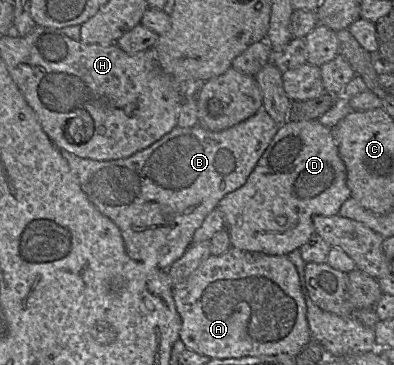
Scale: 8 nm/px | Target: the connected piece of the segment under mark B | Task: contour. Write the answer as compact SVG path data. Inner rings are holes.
M260 109L256 114L243 122L219 132L212 132L196 125L191 128L181 128L176 126L169 133L164 135L160 140L153 143L130 157L117 160L93 160L89 158L78 157L65 149L59 149L62 156L66 159L72 173L76 176L82 191L88 200L106 217L111 219L120 229L128 256L143 264L156 267L160 270L167 271L170 266L178 260L192 243L195 231L201 226L205 217L217 207L219 201L228 193L231 193L245 184L249 175L254 170L261 156L276 135L279 125L264 110Z

